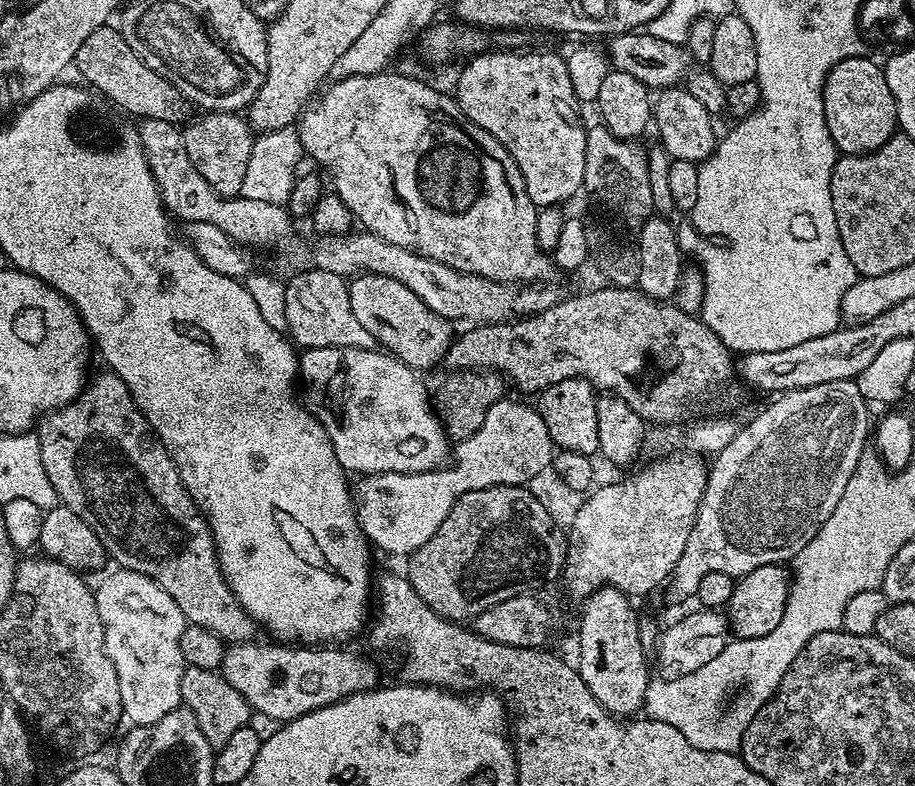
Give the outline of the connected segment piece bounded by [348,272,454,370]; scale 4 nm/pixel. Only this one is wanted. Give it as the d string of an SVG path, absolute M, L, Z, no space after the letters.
M356 274L351 277L348 285L350 294L350 310L374 334L377 345L383 351L391 352L403 364L411 368L423 370L432 368L436 363L443 361L448 355L448 348L454 339L453 325L444 320L414 290L406 290L402 282L394 282L394 278L384 278L382 274Z

